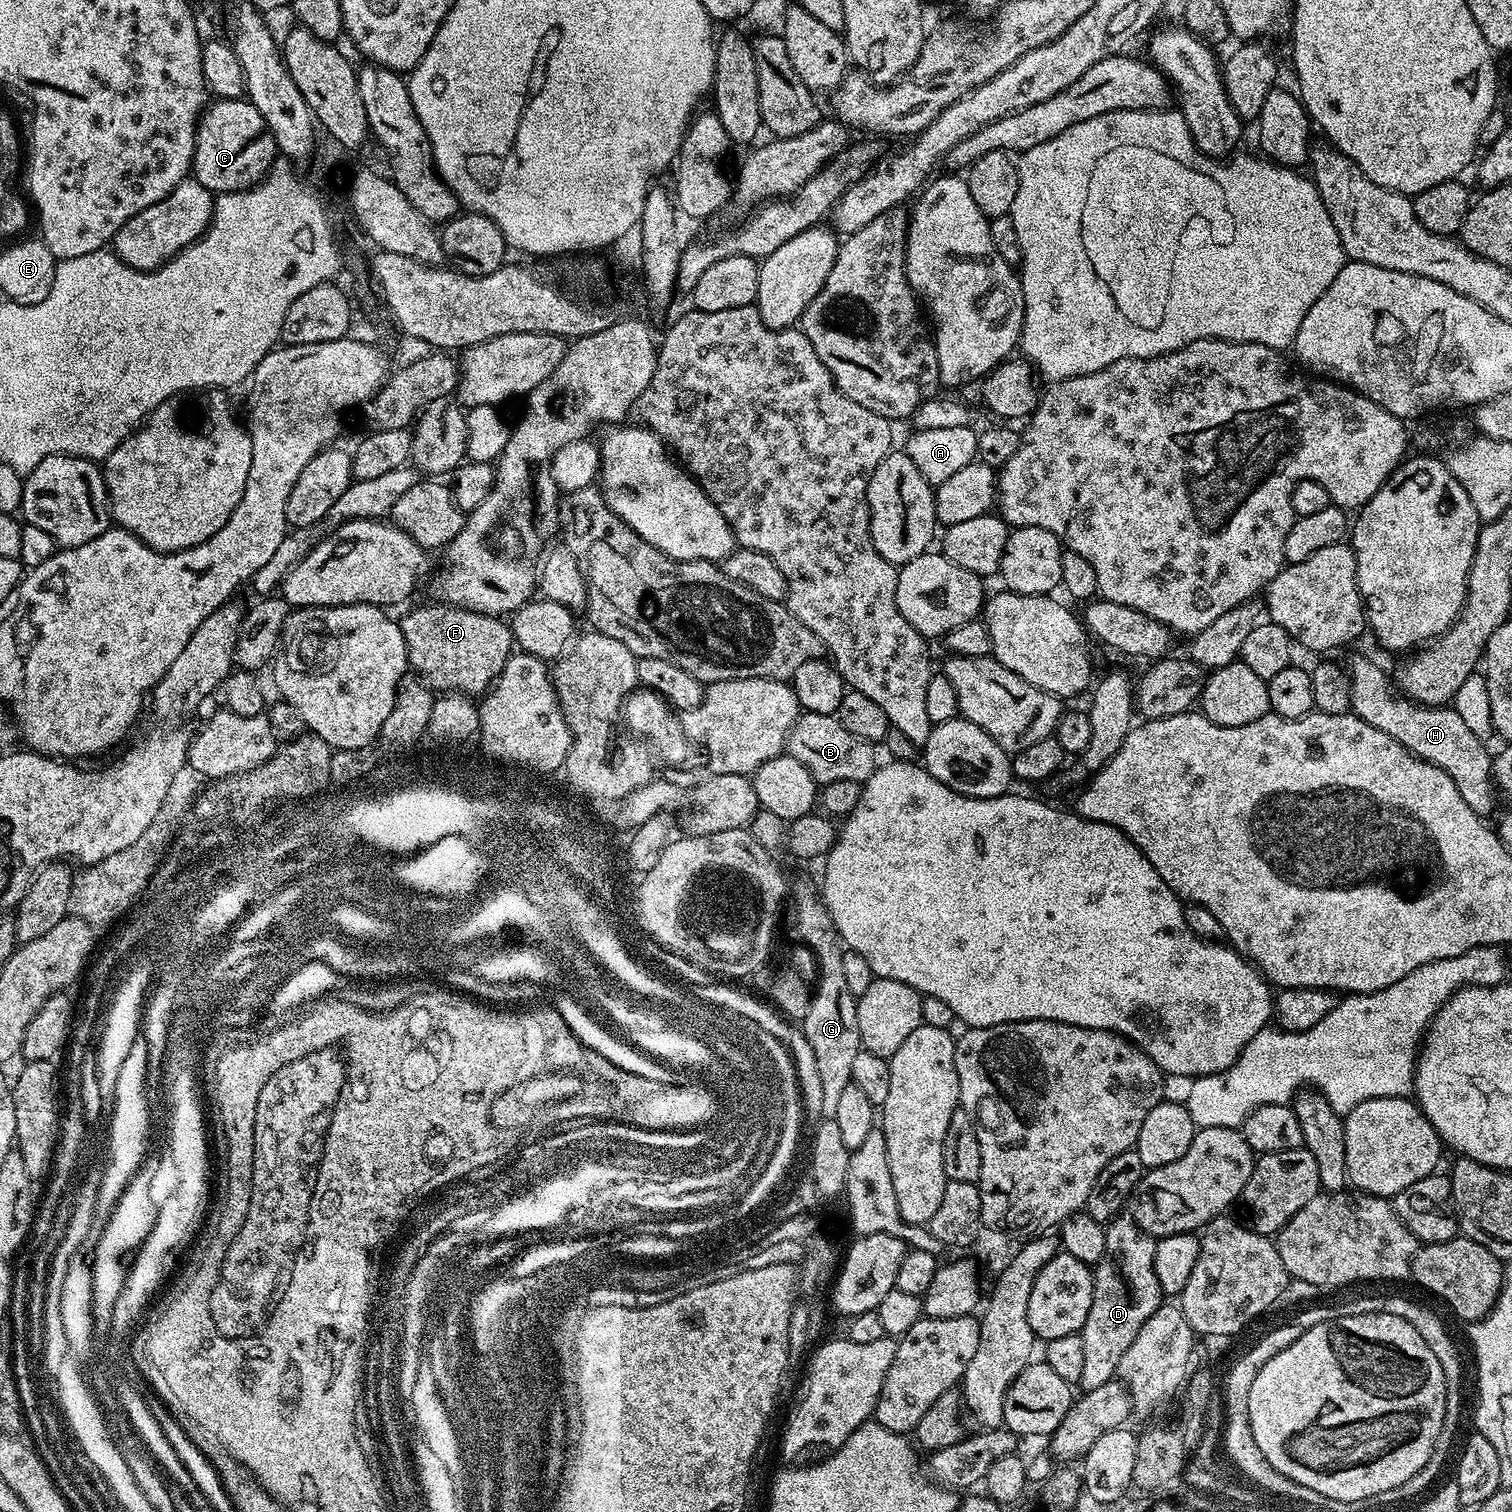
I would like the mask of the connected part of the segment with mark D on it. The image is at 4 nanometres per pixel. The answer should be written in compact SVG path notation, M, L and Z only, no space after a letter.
M1127 1214L1117 1216L1104 1228L1104 1253L1102 1258L1096 1261L1092 1273L1094 1298L1090 1302L1090 1314L1086 1314L1084 1327L1078 1333L1084 1347L1084 1364L1079 1382L1079 1387L1084 1392L1094 1390L1114 1379L1120 1370L1122 1354L1126 1354L1130 1342L1134 1342L1138 1330L1146 1326L1146 1318L1150 1318L1150 1314L1154 1314L1154 1310L1158 1310L1161 1306L1162 1293L1158 1286L1158 1274L1154 1274L1155 1249L1154 1237L1146 1234Z

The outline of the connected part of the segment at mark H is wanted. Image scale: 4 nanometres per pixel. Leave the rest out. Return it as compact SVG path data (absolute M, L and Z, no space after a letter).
M1364 656L1353 658L1350 675L1352 677L1352 685L1350 686L1351 711L1354 715L1362 718L1362 722L1370 722L1370 726L1378 726L1378 730L1382 730L1382 734L1390 734L1390 738L1394 738L1394 742L1406 746L1406 750L1410 750L1418 758L1446 770L1446 774L1450 774L1450 778L1454 782L1454 786L1458 786L1458 794L1462 794L1466 806L1470 806L1470 810L1477 812L1480 817L1488 818L1492 812L1492 807L1498 804L1498 793L1492 779L1494 756L1491 751L1488 753L1488 748L1484 745L1487 743L1481 736L1474 734L1474 730L1467 728L1466 722L1462 722L1462 718L1458 718L1458 714L1451 706L1427 708L1426 705L1417 704L1415 700L1409 700L1407 696L1394 690L1389 673L1387 676L1374 661L1367 660Z

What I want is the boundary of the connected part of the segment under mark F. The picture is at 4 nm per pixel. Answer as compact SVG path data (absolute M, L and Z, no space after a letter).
M424 604L408 612L399 621L404 641L408 647L408 662L411 671L437 693L462 692L480 698L496 683L509 656L514 652L512 629L499 616L487 616L465 608L454 608L450 604Z

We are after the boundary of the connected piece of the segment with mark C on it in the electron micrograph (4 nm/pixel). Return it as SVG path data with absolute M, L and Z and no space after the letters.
M213 99L196 125L191 175L213 194L241 192L259 184L277 159L274 138L266 131L262 114L247 99Z

